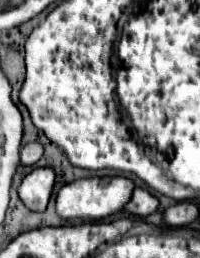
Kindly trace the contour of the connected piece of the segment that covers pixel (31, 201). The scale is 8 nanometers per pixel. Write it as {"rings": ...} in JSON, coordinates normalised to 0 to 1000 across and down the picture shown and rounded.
{"rings":[[[245,647],[175,655],[115,694],[95,725],[95,764],[155,818],[225,818],[265,725],[275,725],[275,663]]]}

